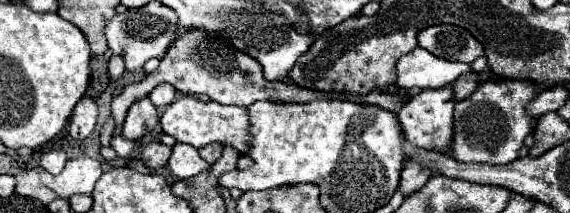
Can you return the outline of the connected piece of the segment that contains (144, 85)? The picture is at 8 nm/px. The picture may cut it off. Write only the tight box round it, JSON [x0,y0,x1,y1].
[113,27,405,129]

